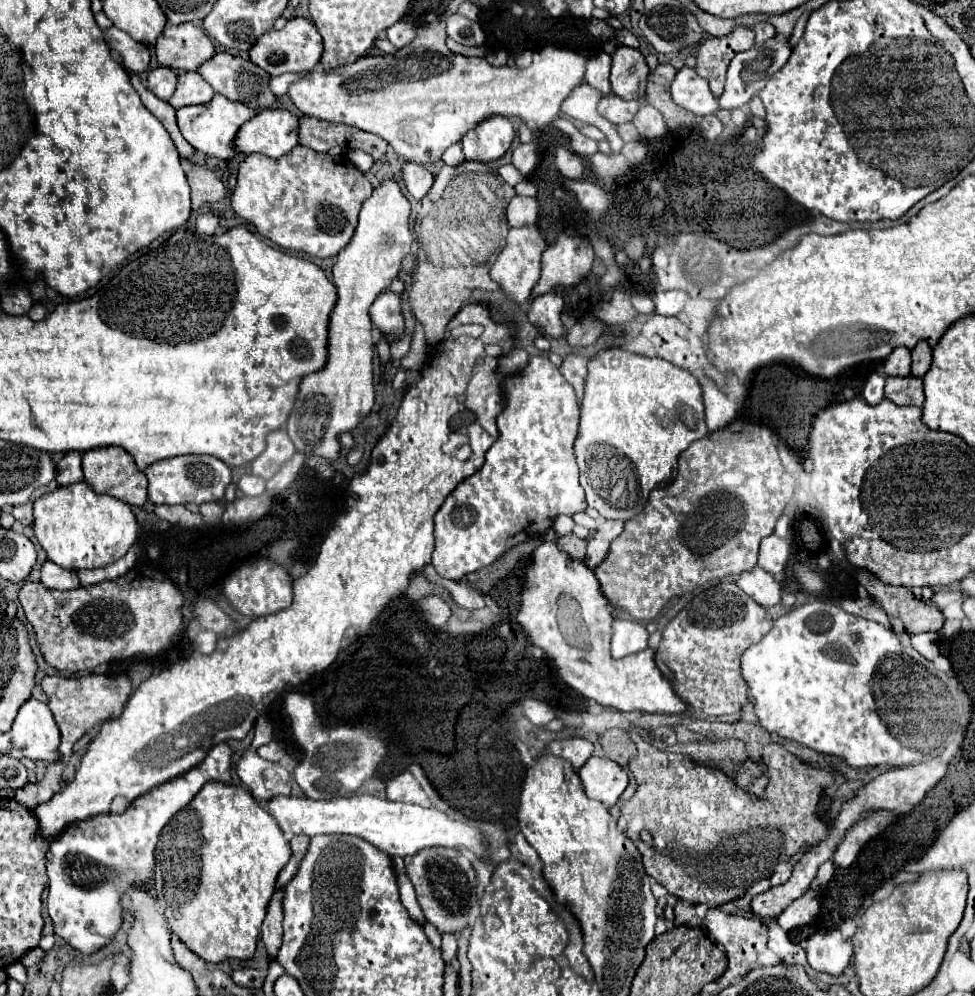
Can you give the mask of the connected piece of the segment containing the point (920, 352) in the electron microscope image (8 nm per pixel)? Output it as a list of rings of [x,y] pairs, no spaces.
[[[918,341],[918,345],[912,349],[912,375],[924,377],[932,363],[932,349],[928,343]]]

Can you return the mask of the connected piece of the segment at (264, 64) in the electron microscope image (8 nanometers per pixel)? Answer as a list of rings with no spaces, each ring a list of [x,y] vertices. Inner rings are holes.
[[[290,19],[284,29],[268,31],[264,33],[250,49],[250,61],[268,71],[270,75],[282,75],[282,73],[300,73],[300,71],[312,71],[318,67],[322,55],[322,39],[316,31],[316,27],[308,19]]]

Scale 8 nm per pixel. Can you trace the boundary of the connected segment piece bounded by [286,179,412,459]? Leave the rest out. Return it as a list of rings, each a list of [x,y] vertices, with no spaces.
[[[388,179],[364,201],[354,237],[350,239],[350,245],[346,245],[336,257],[332,275],[338,299],[332,309],[328,327],[328,361],[322,371],[306,375],[300,381],[296,403],[286,423],[288,435],[298,451],[312,449],[316,451],[316,455],[336,459],[340,451],[336,435],[340,431],[354,429],[374,405],[374,333],[368,317],[368,307],[398,277],[402,259],[410,253],[412,233],[408,229],[408,215],[408,199],[402,195],[394,179]]]

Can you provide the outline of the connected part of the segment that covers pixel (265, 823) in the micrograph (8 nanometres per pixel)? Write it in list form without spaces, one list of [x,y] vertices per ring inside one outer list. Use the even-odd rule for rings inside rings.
[[[222,783],[204,785],[202,791],[166,823],[156,845],[154,887],[156,893],[164,895],[164,915],[170,931],[178,935],[190,951],[212,965],[226,959],[252,959],[276,879],[288,865],[290,855],[290,843],[274,817],[246,789]]]

